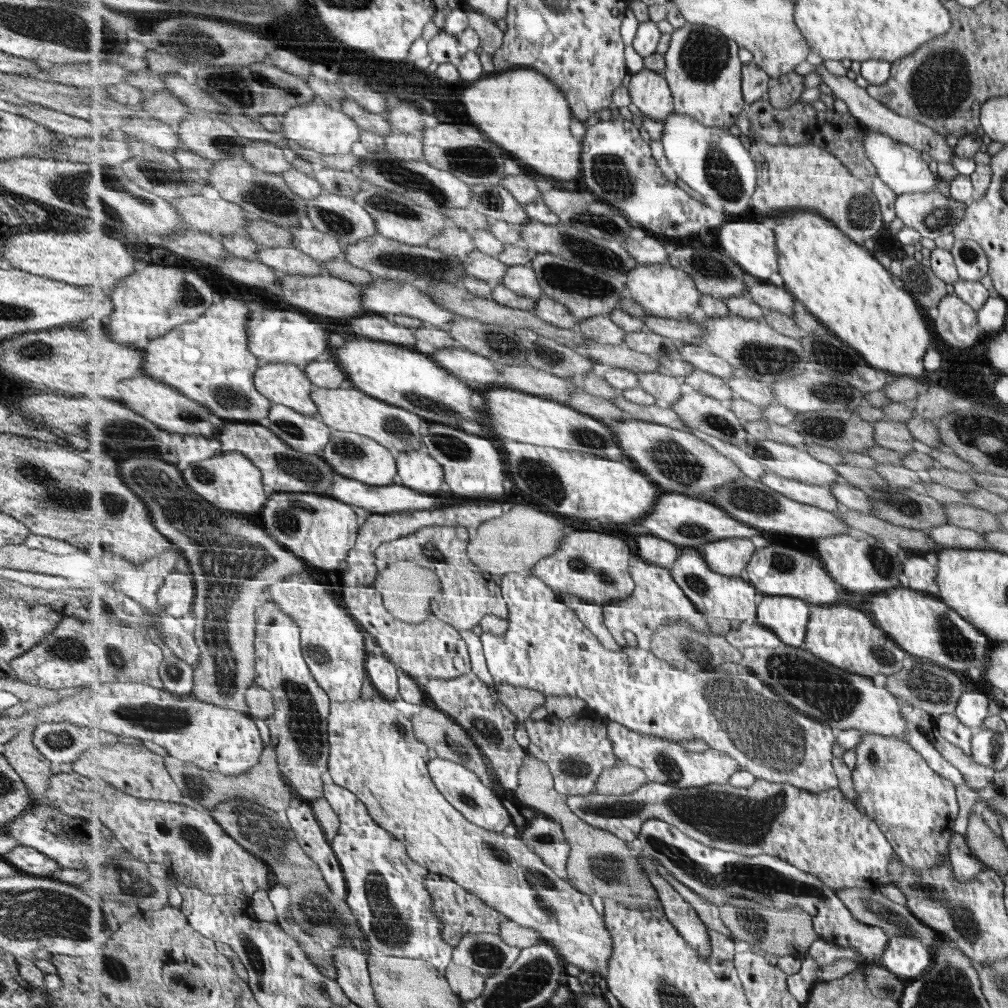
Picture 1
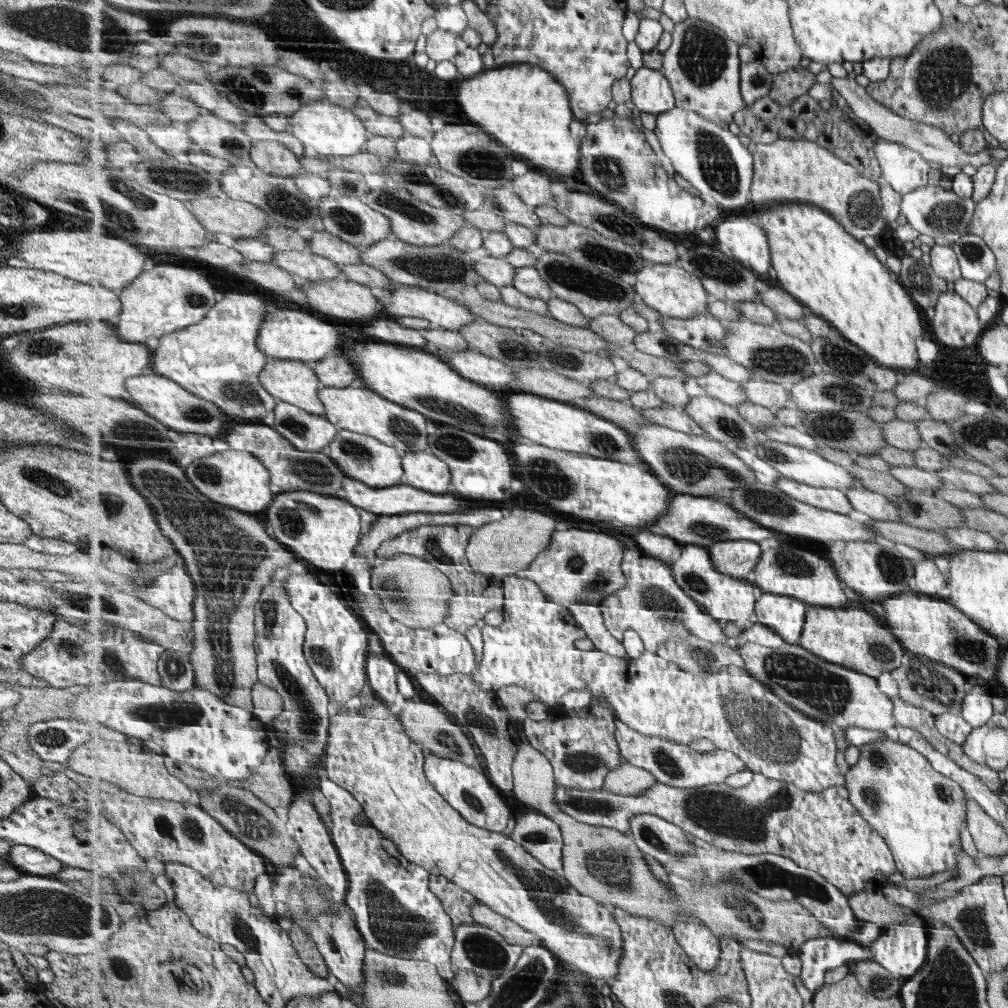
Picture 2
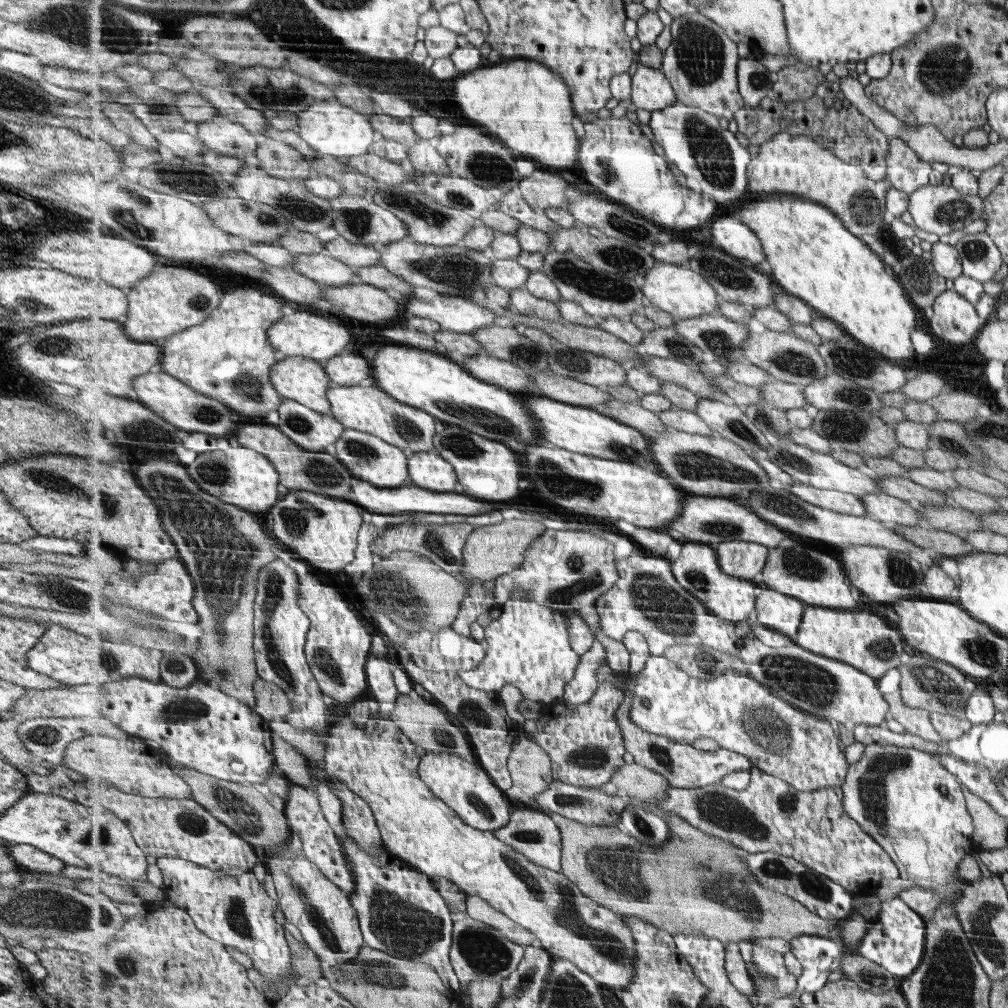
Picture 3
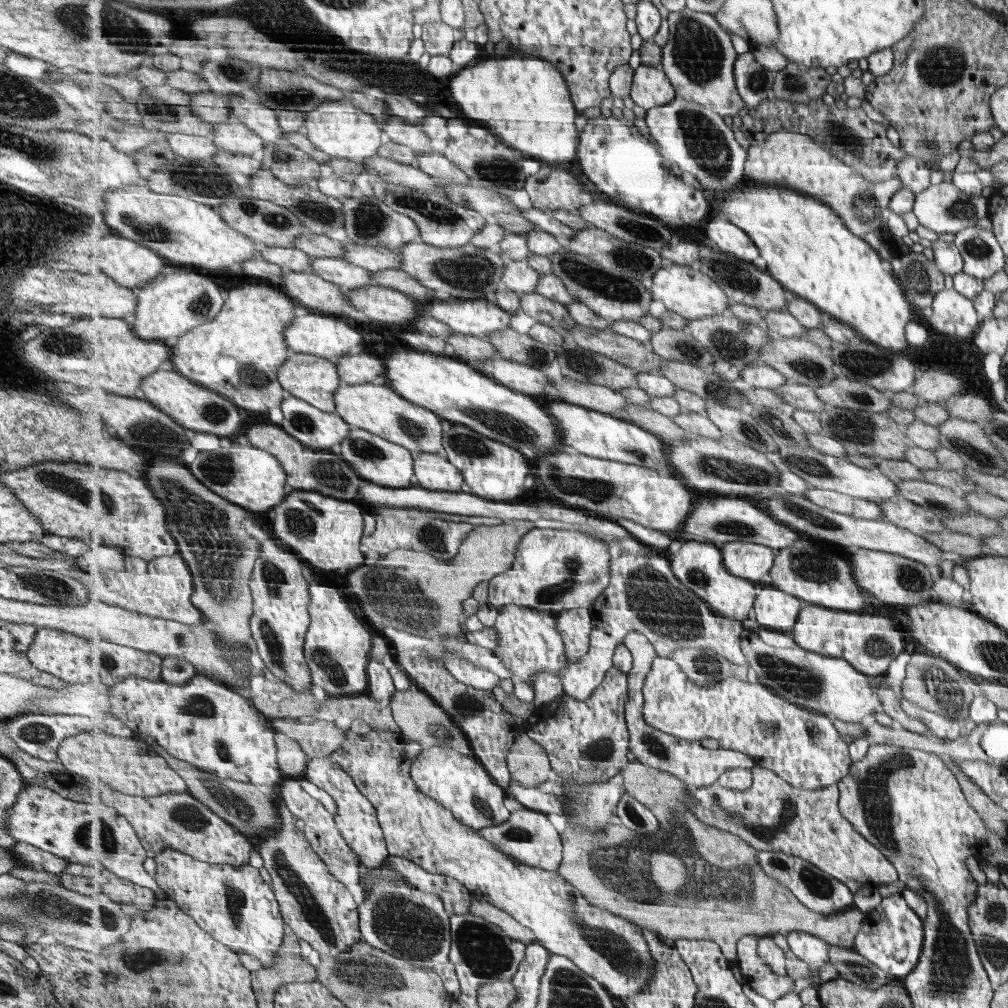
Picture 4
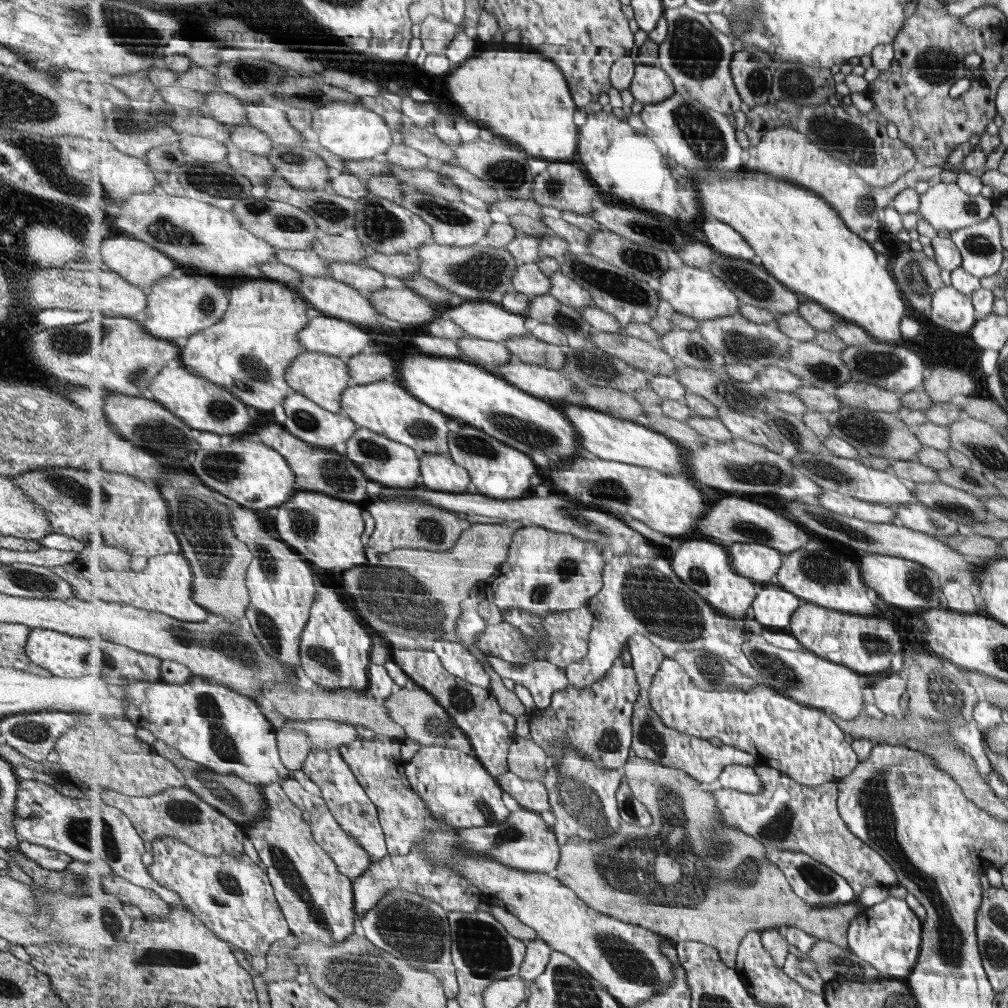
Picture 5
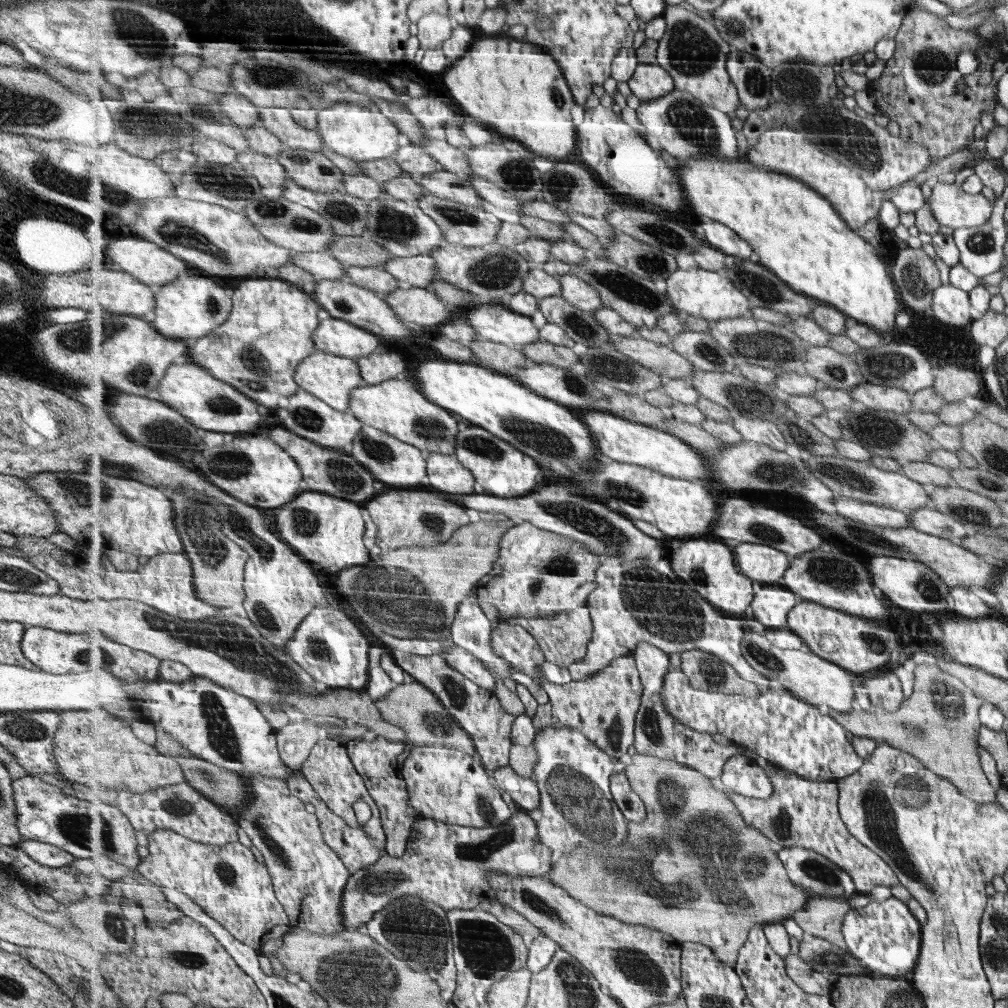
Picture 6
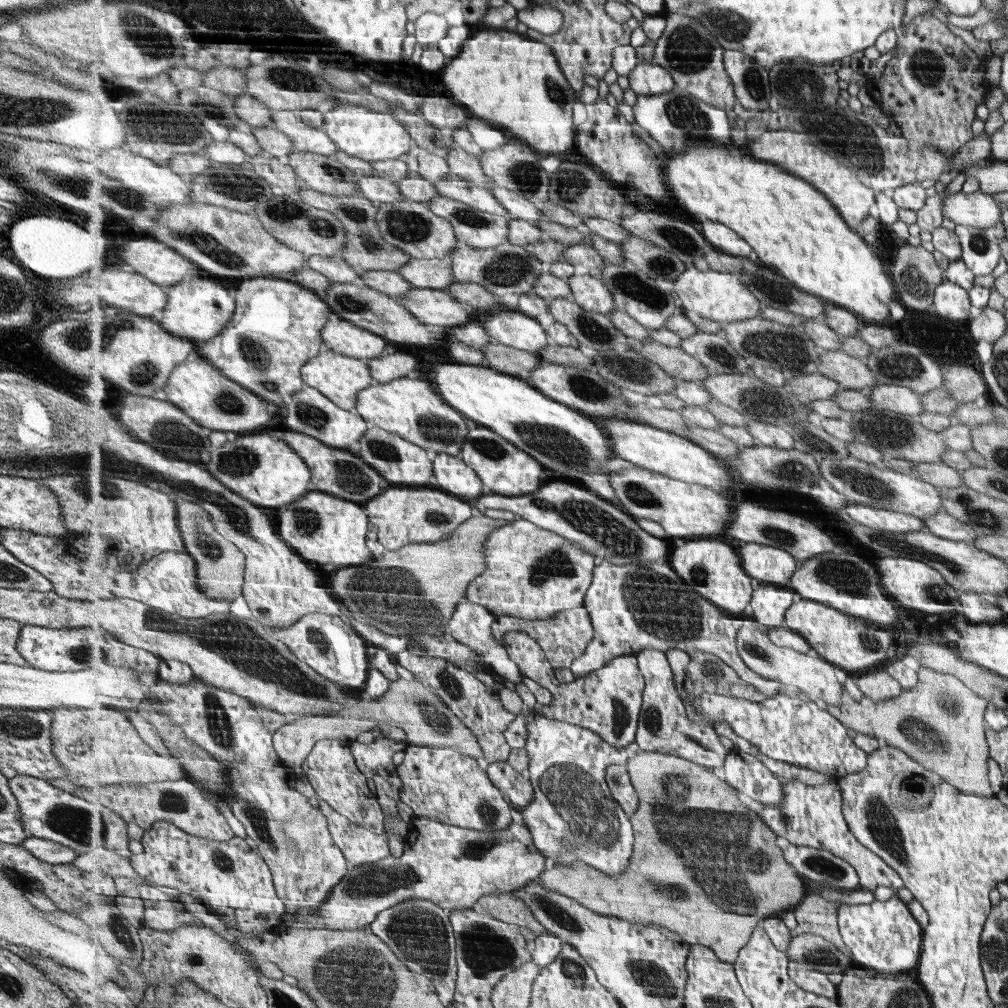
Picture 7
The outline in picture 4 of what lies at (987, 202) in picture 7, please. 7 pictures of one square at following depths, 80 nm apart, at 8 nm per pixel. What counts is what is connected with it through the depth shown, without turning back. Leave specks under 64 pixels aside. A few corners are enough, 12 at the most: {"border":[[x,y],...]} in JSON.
{"border":[[941,182],[915,194],[918,225],[938,235],[975,227],[987,199]]}

